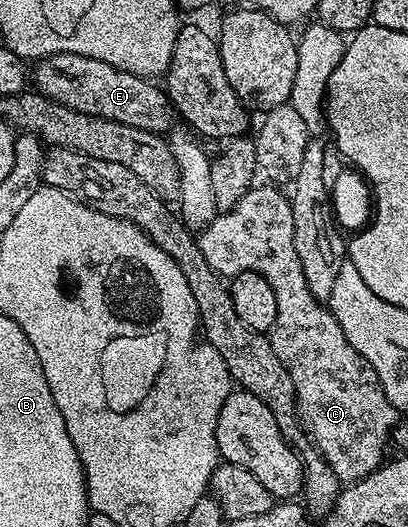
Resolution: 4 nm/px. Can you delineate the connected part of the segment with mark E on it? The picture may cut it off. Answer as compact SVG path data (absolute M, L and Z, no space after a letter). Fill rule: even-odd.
M56 52L44 56L34 67L34 90L67 108L155 134L166 134L174 124L177 112L166 90L162 86L157 87L153 84L156 82L146 76L126 73L108 62L71 52Z

